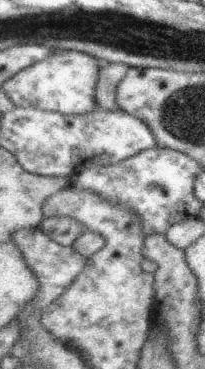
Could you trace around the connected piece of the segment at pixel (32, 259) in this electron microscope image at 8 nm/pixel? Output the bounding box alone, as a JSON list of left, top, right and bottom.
[16,227,90,310]

